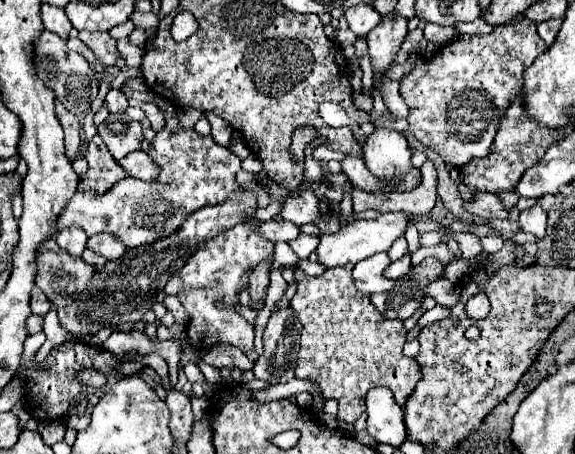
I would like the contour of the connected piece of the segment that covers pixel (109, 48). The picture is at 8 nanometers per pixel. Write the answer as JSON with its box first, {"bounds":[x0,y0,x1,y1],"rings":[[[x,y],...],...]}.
{"bounds":[79,32,119,66],"rings":[[[79,32],[79,40],[83,40],[93,54],[105,64],[105,66],[113,66],[119,58],[119,52],[115,48],[115,38],[109,36],[109,32]]]}

